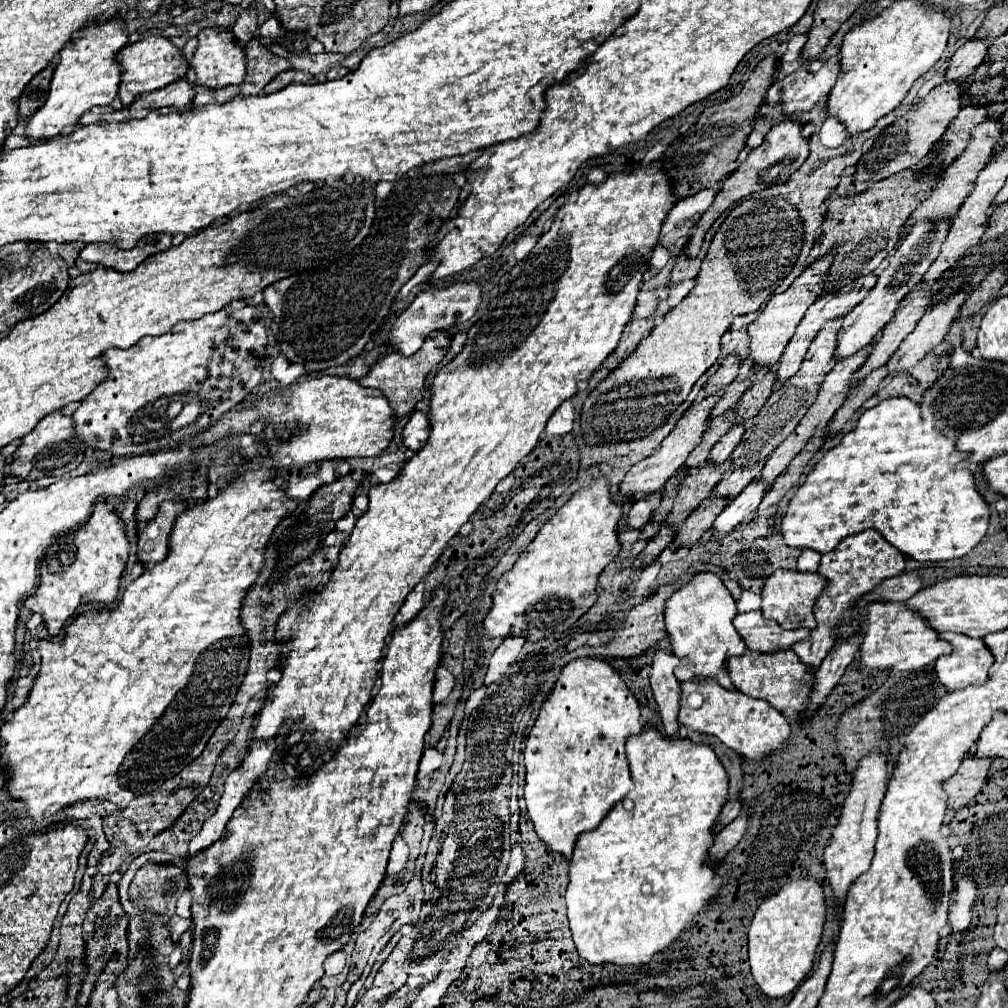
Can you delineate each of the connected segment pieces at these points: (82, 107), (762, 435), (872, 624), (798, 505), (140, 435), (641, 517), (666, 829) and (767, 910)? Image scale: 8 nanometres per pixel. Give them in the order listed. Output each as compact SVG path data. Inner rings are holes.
M115 20L99 26L87 26L85 30L73 36L73 46L61 50L59 64L53 72L49 94L45 104L27 118L25 136L29 144L37 144L39 140L53 138L67 128L77 128L77 122L83 112L93 106L109 106L117 96L121 70L115 64L115 54L127 44L127 32Z
M833 320L831 324L825 324L819 330L819 334L815 336L815 340L811 342L811 346L805 354L805 360L803 360L799 372L795 376L791 376L783 388L775 390L773 396L769 396L769 400L767 400L763 412L759 412L759 416L751 418L751 424L745 428L739 446L731 454L731 468L751 466L751 464L767 458L793 432L793 428L799 424L799 420L803 418L807 408L813 404L813 400L819 392L819 384L823 382L823 376L835 366L835 364L831 364L831 352L835 348L835 332L841 328L841 322L843 320Z
M877 600L867 606L867 612L869 612L869 620L863 626L865 640L859 648L859 654L861 654L861 666L869 674L885 668L895 668L901 672L923 670L927 664L935 662L941 654L952 652L952 646L939 638L939 632L933 630L919 612L909 610L905 602Z
M887 398L883 400L881 404L877 404L875 408L871 410L865 410L857 422L857 428L851 430L843 440L841 444L837 444L835 448L831 448L815 466L813 470L807 474L805 482L797 488L795 496L791 498L789 502L789 508L783 516L783 536L785 536L785 544L787 546L793 546L793 548L811 548L811 550L817 550L821 554L827 554L831 552L843 538L851 536L851 534L857 534L857 532L863 532L867 528L875 528L877 532L883 534L883 538L893 544L899 552L919 560L919 562L939 562L939 560L951 560L951 558L961 558L965 556L971 548L975 548L985 532L987 532L987 526L989 526L989 504L987 500L979 494L977 490L977 482L975 482L975 476L969 468L969 458L971 458L971 452L967 450L957 450L957 436L945 436L938 426L941 426L941 419L935 418L933 420L923 420L921 416L921 406L909 398Z
M231 306L203 316L199 320L191 322L177 322L167 334L161 336L145 336L131 348L119 350L109 348L103 352L103 366L107 368L107 378L95 386L95 390L85 396L79 404L79 408L73 412L73 428L75 438L83 440L87 446L95 450L103 450L117 456L131 456L131 454L143 454L153 452L159 448L169 448L171 444L195 434L199 428L205 428L207 424L215 422L223 412L237 406L259 382L263 372L263 356L267 346L267 332L263 322L263 312L255 306L245 306L241 310L233 310ZM175 394L201 394L201 406L203 412L199 418L171 434L153 432L153 404L163 396L175 396Z
M653 492L653 494L647 494L639 500L635 500L629 510L629 516L627 516L627 528L629 530L643 528L649 522L651 512L659 508L659 500L661 500L661 492Z
M645 726L641 736L627 740L627 758L635 790L605 816L597 830L577 838L569 860L569 886L565 894L567 918L575 948L589 964L647 964L689 928L693 918L719 894L725 880L725 876L719 874L723 862L709 854L717 838L715 824L729 794L729 776L713 748L693 744L691 740L671 740L661 736L655 728Z
M799 878L787 882L777 894L767 898L755 912L749 928L749 964L759 988L771 996L781 998L791 994L803 978L807 978L817 944L825 924L825 896L819 882L813 878Z

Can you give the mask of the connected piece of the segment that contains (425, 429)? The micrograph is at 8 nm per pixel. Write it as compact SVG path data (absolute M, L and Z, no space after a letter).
M415 410L409 418L409 422L405 424L403 432L401 432L401 440L407 448L411 450L419 450L425 442L427 442L427 436L429 436L429 422L427 422L427 416L419 410Z

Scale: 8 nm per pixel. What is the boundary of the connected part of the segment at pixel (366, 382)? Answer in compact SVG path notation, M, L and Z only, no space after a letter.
M433 332L423 342L421 350L417 350L413 356L409 356L409 358L399 356L399 354L381 356L369 368L369 372L365 376L361 376L357 382L361 386L371 386L371 388L381 390L383 396L389 400L389 406L393 408L393 416L395 418L405 418L405 416L411 414L411 410L415 410L415 404L425 398L425 376L443 360L449 344L451 344L451 334L449 332Z

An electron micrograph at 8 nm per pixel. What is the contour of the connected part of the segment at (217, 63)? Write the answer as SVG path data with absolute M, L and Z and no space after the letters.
M219 26L213 28L203 28L199 34L199 46L191 58L191 68L195 70L195 84L205 84L209 88L217 88L217 86L225 86L225 84L241 84L245 80L245 50L243 46L235 40L231 28L223 30Z

